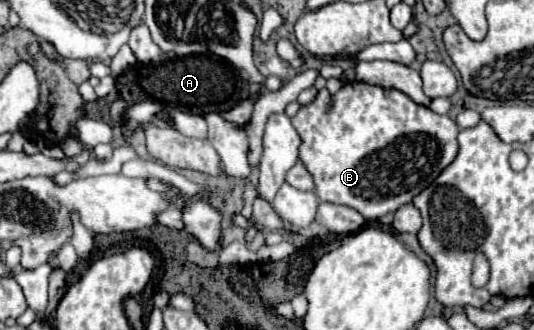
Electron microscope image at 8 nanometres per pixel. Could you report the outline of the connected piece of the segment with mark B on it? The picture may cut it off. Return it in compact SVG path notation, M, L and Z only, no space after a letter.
M349 82L335 96L335 106L329 112L327 104L331 94L327 88L319 90L311 104L299 108L291 118L295 130L301 136L299 160L315 182L315 194L321 202L345 204L365 216L365 220L379 220L381 216L395 212L399 206L409 204L413 196L425 190L457 156L457 124L449 116L431 112L425 106L413 104L403 92L385 90L365 82Z

